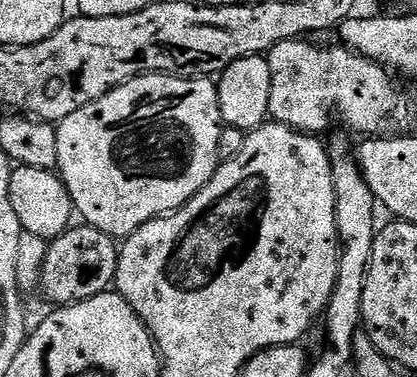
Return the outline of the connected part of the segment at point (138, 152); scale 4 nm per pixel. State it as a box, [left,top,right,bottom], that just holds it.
[56,74,221,240]

